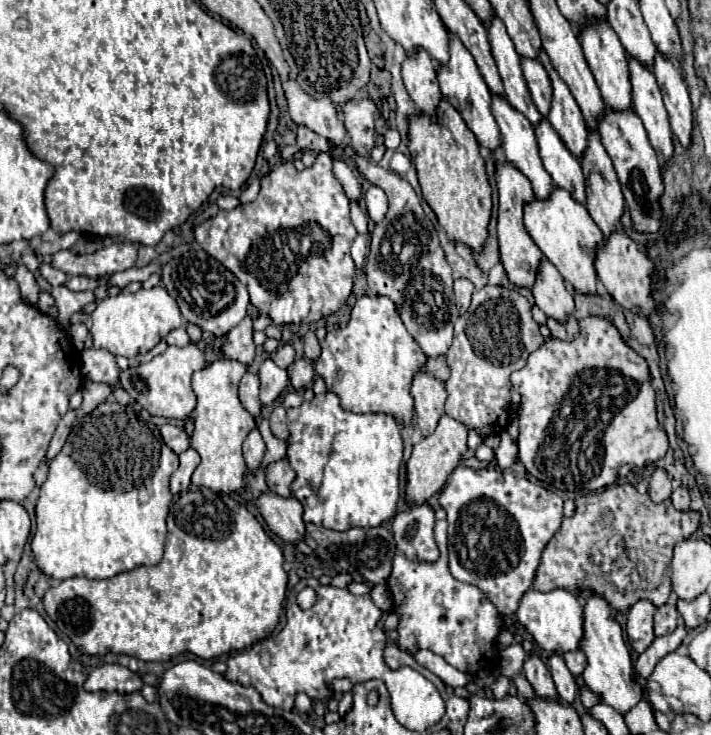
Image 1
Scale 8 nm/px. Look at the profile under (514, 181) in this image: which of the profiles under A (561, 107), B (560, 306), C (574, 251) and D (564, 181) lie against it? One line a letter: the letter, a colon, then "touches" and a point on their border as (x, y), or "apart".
A: apart
B: touches (536, 273)
C: touches (526, 229)
D: apart

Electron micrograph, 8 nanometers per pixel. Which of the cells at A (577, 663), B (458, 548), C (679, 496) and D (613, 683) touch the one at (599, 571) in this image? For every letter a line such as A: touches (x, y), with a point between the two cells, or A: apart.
A: apart
B: touches (542, 552)
C: touches (676, 507)
D: touches (597, 594)

